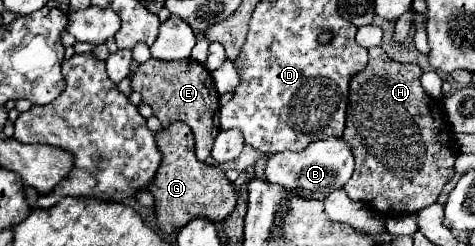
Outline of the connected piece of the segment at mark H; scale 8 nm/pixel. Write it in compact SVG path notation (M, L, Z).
M381 47L369 49L369 65L351 79L347 127L343 139L351 145L355 155L355 171L345 187L347 195L355 201L365 201L383 215L413 213L427 205L433 205L443 187L453 179L453 165L459 155L453 133L447 127L445 117L437 115L435 105L421 87L421 67L413 63L395 63Z

